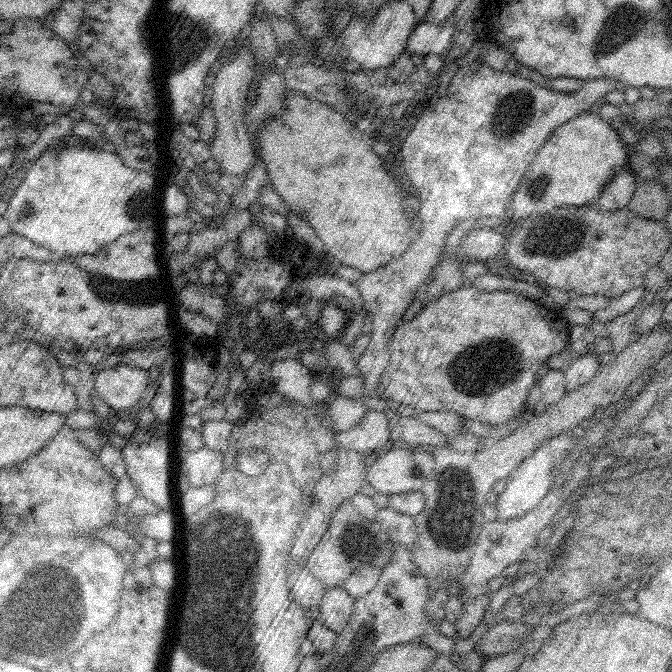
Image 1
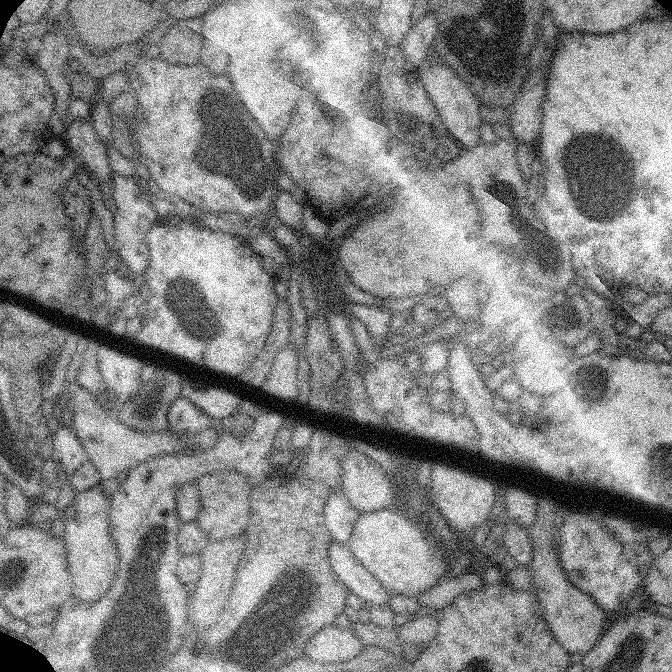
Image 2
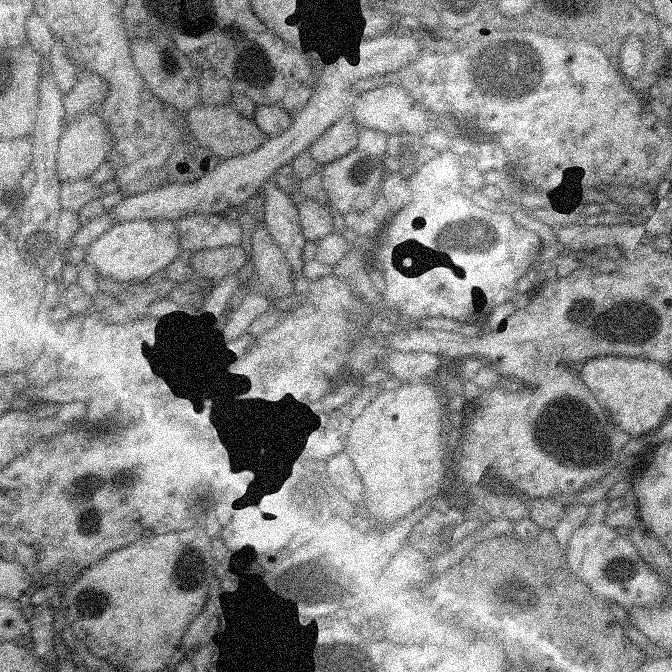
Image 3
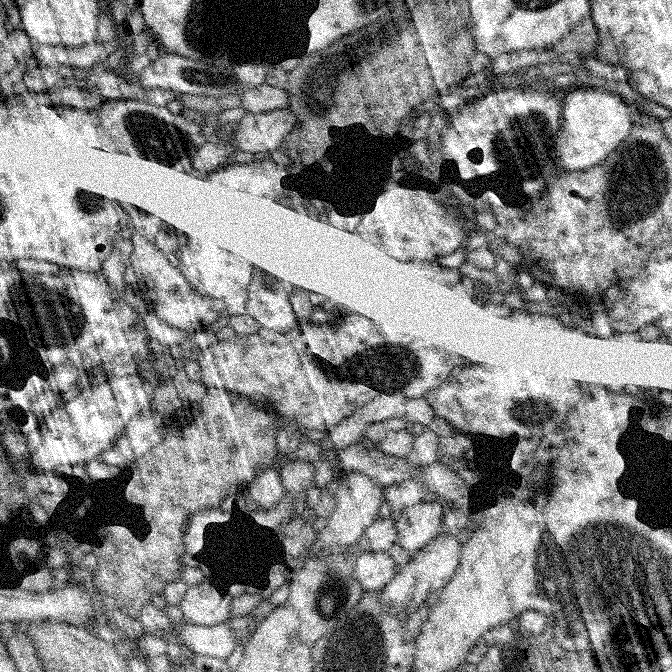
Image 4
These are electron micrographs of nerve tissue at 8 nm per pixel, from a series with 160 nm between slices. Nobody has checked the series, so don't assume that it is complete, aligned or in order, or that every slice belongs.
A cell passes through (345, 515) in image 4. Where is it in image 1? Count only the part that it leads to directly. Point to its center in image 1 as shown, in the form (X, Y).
(372, 432)

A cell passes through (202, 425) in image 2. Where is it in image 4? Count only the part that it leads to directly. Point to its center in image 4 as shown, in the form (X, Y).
(419, 523)

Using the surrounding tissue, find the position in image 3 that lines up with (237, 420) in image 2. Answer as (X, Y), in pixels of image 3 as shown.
(307, 191)

